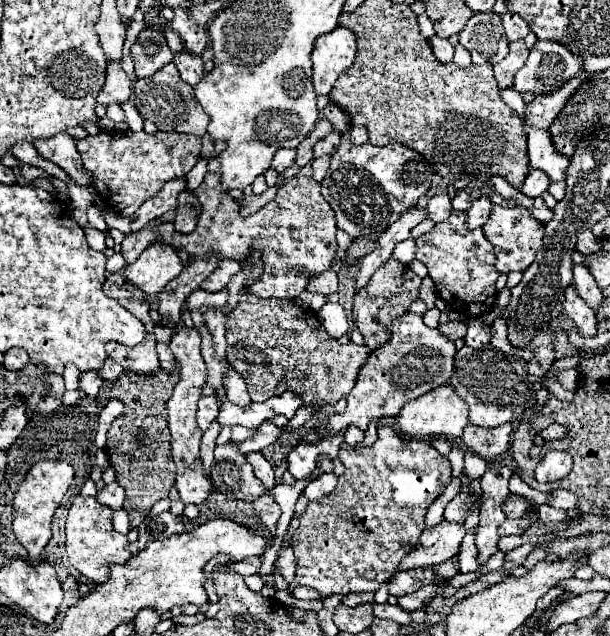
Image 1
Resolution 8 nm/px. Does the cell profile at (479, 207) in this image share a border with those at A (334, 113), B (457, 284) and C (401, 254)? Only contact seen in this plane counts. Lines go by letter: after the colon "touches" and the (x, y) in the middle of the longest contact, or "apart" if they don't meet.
A: apart
B: touches (467, 225)
C: apart

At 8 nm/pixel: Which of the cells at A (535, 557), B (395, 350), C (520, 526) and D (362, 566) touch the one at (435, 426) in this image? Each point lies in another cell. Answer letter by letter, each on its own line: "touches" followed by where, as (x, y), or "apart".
A: apart
B: touches (419, 397)
C: apart
D: touches (410, 439)

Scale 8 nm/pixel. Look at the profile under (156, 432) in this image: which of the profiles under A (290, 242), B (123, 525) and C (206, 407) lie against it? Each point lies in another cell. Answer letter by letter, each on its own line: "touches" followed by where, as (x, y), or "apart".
A: apart
B: touches (128, 516)
C: apart

